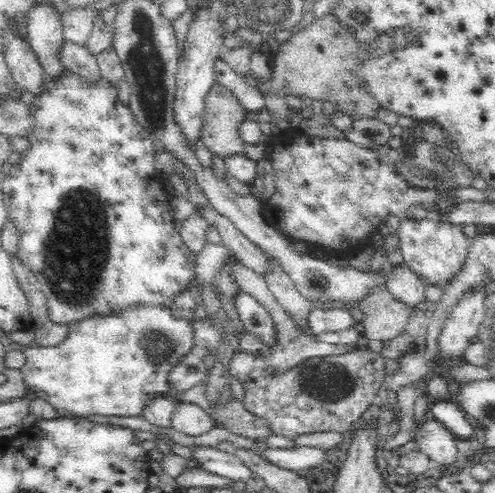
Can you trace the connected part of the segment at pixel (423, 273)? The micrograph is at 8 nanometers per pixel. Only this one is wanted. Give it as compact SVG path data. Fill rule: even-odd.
M408 215L401 216L401 225L397 230L400 251L404 263L420 278L425 285L438 286L446 291L462 270L468 257L468 243L466 235L453 223L438 221L431 217L414 219Z

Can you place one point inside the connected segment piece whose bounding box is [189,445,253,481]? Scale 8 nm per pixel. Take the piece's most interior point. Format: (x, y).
(223, 463)

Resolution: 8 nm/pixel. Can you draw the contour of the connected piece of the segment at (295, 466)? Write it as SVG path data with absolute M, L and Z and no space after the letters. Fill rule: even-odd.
M294 445L291 448L272 448L268 447L266 450L262 450L259 454L260 457L266 459L266 461L270 462L270 464L274 463L274 465L288 469L288 470L303 470L304 468L313 468L316 467L316 464L320 465L324 461L324 449L318 449L314 447L301 447Z

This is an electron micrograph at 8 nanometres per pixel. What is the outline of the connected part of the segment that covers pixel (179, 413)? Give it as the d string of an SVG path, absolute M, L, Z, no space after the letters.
M188 402L176 404L174 413L171 414L171 426L188 436L206 434L215 427L210 416L198 404L188 404Z

